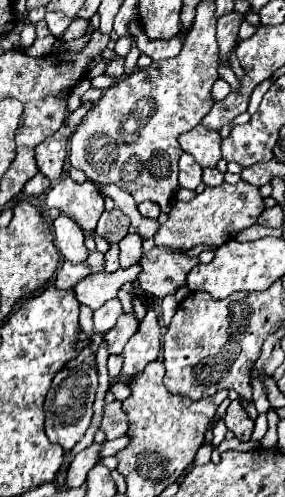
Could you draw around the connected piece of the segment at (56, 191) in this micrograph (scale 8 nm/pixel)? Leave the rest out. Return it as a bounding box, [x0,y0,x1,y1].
[46,176,104,232]

